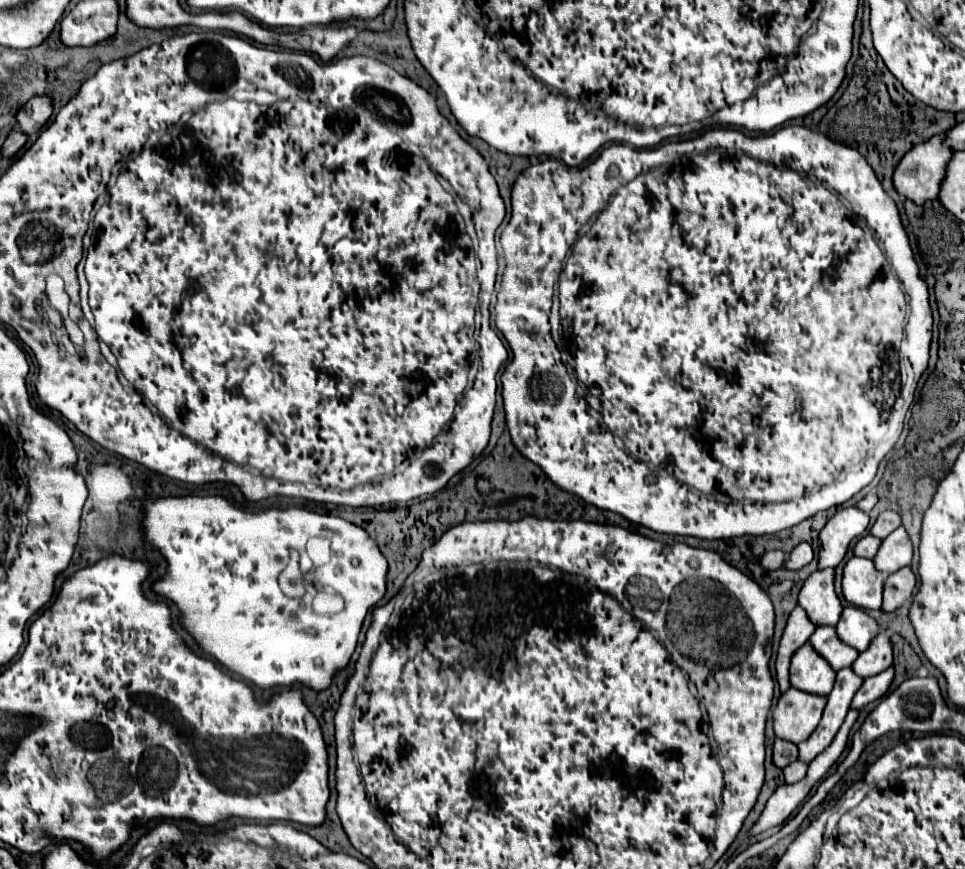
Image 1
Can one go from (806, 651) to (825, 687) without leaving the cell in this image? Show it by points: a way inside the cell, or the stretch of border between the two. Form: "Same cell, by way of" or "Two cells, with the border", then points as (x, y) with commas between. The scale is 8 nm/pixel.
Same cell, by way of (809, 682)

